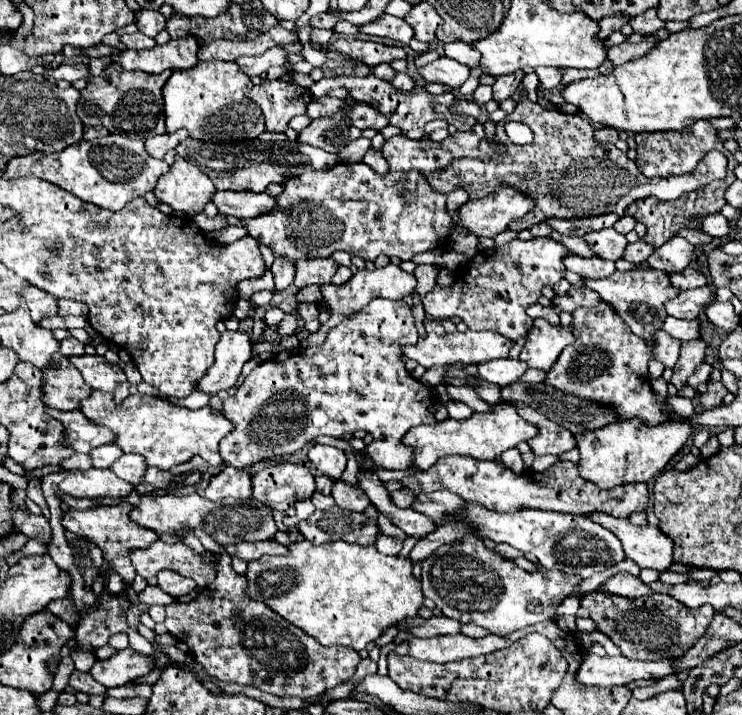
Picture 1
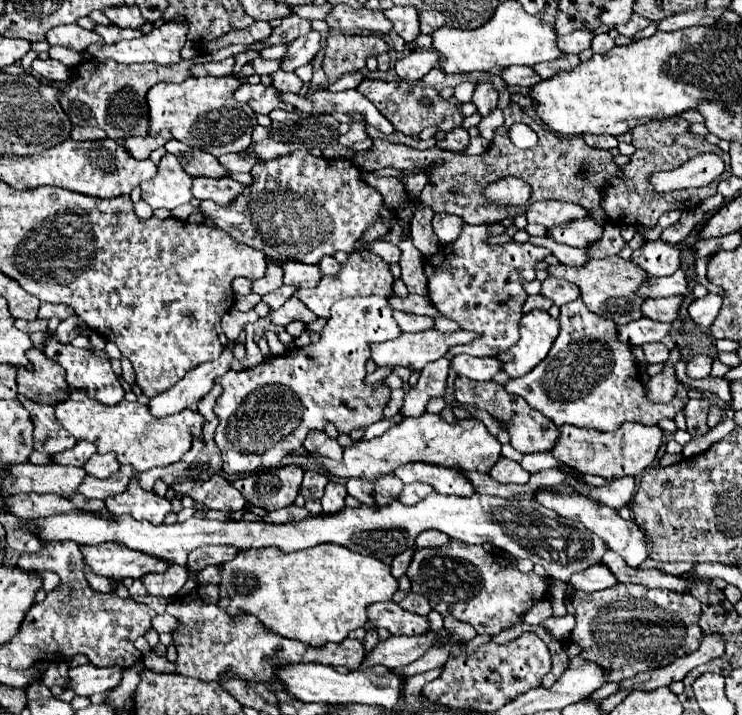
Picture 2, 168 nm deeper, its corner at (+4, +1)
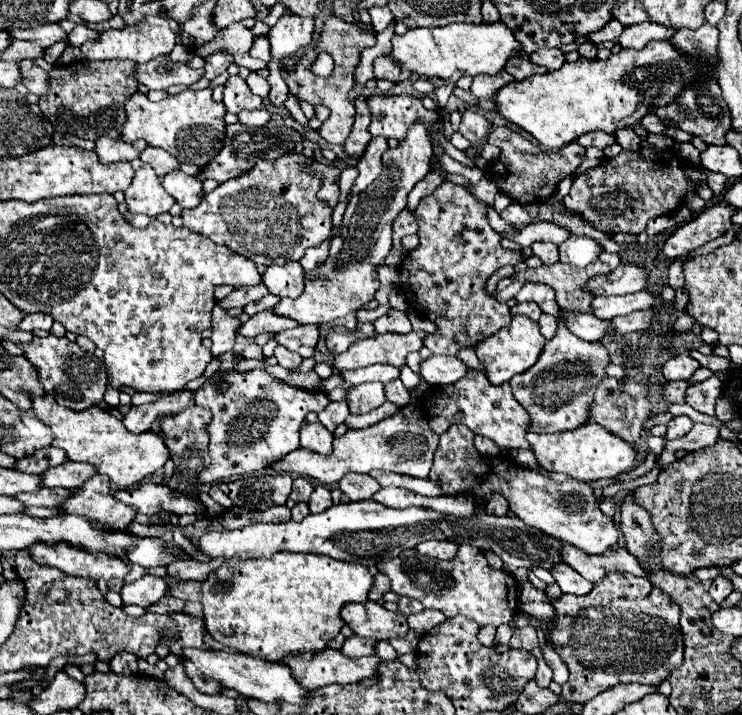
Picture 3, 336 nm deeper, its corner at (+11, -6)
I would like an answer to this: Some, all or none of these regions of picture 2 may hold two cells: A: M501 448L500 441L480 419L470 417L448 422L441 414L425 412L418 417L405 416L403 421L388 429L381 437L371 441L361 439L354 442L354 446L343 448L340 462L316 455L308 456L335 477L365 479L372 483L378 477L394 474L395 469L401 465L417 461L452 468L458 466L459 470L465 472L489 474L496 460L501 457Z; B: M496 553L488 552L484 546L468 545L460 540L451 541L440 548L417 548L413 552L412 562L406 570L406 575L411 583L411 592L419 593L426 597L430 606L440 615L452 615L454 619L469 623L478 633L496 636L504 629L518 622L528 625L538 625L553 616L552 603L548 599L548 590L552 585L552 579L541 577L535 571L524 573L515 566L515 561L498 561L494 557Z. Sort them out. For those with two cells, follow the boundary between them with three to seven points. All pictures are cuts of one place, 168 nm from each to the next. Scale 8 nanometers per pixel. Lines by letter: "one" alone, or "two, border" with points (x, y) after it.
A: one
B: two, border (546, 598), (539, 600), (521, 618), (521, 621)

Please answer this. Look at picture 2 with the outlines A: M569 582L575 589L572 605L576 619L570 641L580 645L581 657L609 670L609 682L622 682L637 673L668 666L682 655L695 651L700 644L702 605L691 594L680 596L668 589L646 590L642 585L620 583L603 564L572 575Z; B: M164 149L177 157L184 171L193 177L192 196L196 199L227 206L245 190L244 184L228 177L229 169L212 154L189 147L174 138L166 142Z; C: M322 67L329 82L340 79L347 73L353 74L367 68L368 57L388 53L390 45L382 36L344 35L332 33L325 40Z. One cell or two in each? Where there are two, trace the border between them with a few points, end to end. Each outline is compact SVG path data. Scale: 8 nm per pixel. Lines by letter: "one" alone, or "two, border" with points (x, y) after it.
A: two, border (618, 581), (613, 586), (602, 590), (575, 591)
B: two, border (227, 177), (196, 176), (193, 178)
C: one

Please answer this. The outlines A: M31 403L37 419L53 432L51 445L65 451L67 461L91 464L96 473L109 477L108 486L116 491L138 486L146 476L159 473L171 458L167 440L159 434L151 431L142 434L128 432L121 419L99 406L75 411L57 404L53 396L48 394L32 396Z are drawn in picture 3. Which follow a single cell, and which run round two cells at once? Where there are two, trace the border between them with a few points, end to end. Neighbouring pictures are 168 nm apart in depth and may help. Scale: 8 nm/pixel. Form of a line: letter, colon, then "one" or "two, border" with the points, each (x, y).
A: one

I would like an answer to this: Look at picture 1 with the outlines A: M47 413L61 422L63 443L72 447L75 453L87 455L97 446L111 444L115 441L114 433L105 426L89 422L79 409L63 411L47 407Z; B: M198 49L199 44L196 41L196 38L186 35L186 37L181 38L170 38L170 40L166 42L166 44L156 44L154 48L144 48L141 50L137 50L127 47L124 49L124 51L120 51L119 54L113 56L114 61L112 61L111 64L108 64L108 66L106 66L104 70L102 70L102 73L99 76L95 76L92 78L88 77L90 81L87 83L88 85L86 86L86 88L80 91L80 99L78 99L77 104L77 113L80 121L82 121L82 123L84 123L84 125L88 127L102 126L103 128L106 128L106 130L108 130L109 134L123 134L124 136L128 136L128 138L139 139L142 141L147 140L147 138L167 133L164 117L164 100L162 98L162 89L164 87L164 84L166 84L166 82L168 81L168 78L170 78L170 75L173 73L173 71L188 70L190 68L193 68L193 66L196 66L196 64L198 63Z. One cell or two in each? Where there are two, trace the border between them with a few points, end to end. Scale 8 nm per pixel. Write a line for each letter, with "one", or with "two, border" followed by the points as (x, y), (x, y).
A: one
B: two, border (114, 61), (125, 69), (140, 69), (148, 73), (159, 73), (168, 68), (173, 70)

